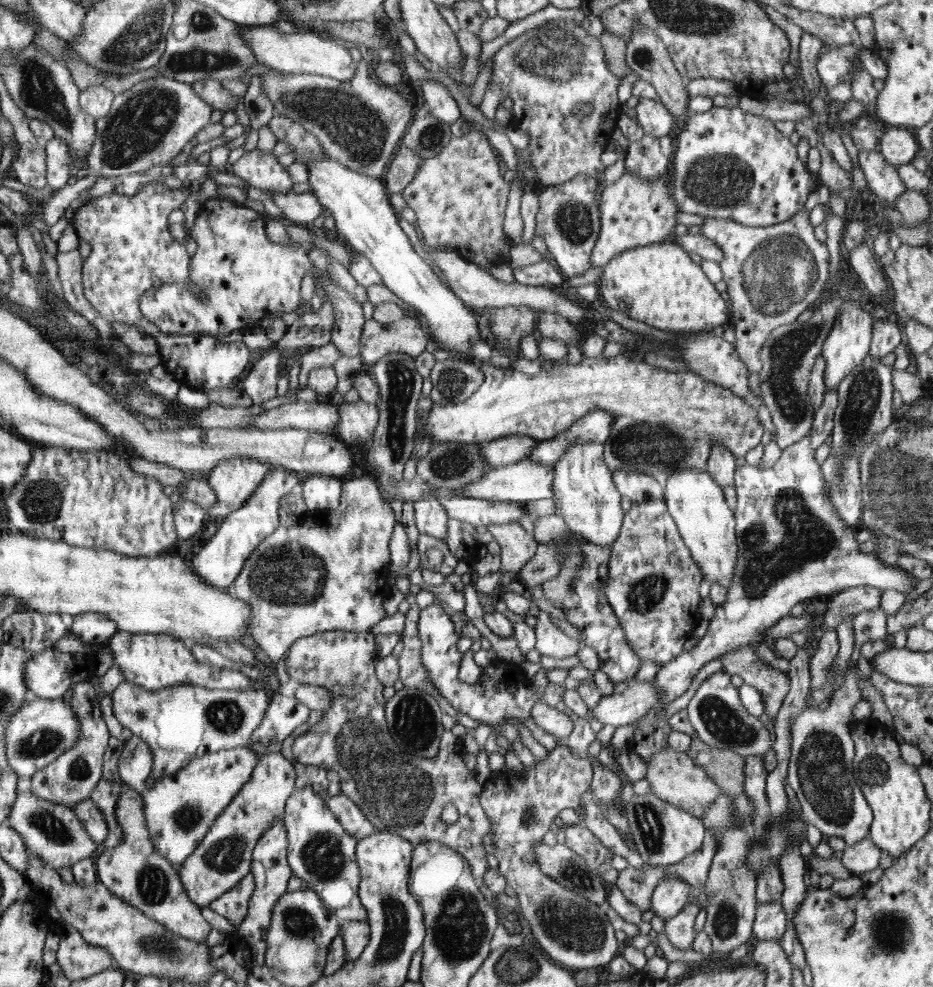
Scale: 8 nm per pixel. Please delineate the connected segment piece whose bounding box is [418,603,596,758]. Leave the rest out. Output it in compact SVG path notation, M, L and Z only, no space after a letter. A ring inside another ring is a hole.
M433 603L420 611L418 634L420 634L420 640L422 640L420 658L422 658L422 664L426 668L428 680L436 686L440 696L444 696L458 713L466 714L466 716L480 721L479 724L490 726L513 723L514 721L508 720L508 717L518 719L531 730L533 737L546 750L551 751L556 747L566 745L574 753L574 756L578 758L588 757L588 754L590 754L588 746L596 740L596 734L590 728L590 720L578 718L572 710L566 710L566 706L562 704L562 694L566 691L565 685L557 685L548 680L546 692L542 696L536 696L536 692L530 686L530 679L524 676L520 665L509 662L506 664L494 662L488 668L484 668L480 682L475 684L460 682L458 680L458 650L456 650L458 638L456 638L456 632L454 632L454 624L448 618L448 614L444 612L442 604L436 605L436 603ZM540 702L560 710L572 720L572 732L568 736L564 736L564 738L554 736L554 734L546 732L544 728L540 728L536 724L536 721L532 719L531 711L536 703Z

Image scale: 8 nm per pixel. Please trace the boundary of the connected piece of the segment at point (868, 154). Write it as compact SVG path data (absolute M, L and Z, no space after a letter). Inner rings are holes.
M860 149L858 153L860 170L866 177L869 189L890 204L896 203L896 197L906 192L904 182L900 180L897 167L888 164L878 150Z

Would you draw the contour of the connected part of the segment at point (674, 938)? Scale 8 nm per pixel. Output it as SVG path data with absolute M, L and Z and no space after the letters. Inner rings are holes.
M692 900L677 916L665 921L666 938L673 947L682 951L691 949L696 936L694 922L700 911L701 907Z

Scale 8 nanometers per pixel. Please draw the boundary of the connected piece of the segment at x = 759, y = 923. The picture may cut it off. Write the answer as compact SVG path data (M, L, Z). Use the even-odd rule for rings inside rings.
M780 903L760 904L755 923L758 941L781 943L787 928L787 917Z

